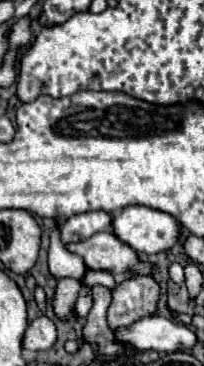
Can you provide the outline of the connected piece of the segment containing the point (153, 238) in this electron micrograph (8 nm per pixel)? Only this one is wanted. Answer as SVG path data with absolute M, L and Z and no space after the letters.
M126 206L112 216L112 232L142 254L158 254L178 240L178 222L148 206Z

